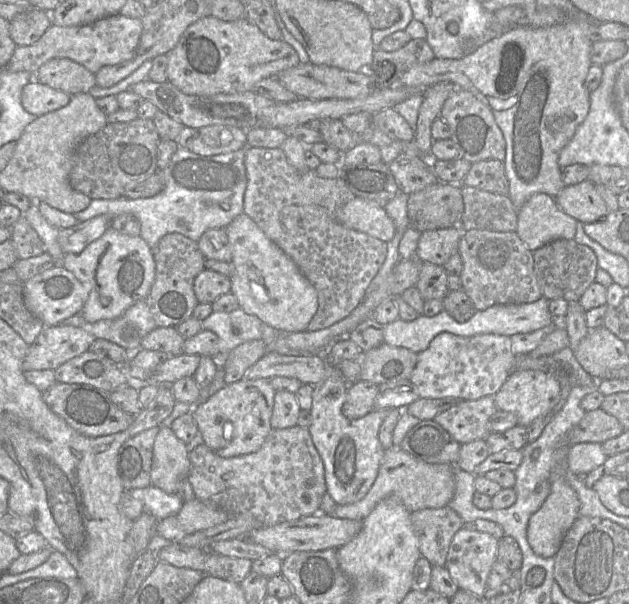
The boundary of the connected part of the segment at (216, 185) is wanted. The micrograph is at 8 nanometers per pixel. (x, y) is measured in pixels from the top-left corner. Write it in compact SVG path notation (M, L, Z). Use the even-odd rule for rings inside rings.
M179 146L167 166L161 171L157 171L161 173L165 182L165 186L160 193L149 198L131 199L121 196L109 199L91 199L88 207L74 213L74 216L78 222L81 222L99 215L105 215L112 220L122 214L131 214L139 220L140 236L152 250L159 240L169 233L179 233L197 242L208 229L225 229L236 216L244 213L244 193L247 187L244 159L247 148L248 146L245 146L234 152L202 156ZM227 198L230 199L231 205L228 210L224 210L221 203Z

